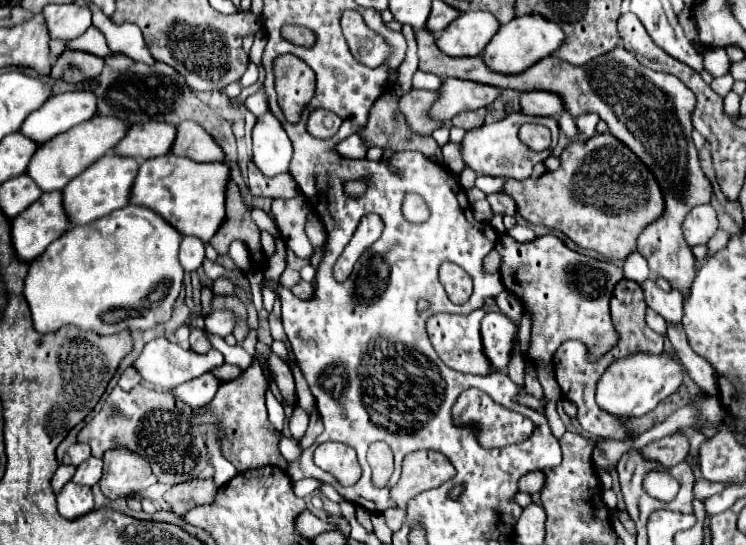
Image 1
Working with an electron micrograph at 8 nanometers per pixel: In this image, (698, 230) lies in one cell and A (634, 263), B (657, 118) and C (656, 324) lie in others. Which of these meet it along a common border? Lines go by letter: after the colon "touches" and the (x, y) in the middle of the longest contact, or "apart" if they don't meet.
A: apart
B: touches (683, 222)
C: apart

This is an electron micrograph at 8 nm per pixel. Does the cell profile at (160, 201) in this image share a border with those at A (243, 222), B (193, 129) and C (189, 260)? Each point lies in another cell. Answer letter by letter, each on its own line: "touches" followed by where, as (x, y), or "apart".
A: touches (224, 210)
B: touches (194, 159)
C: touches (195, 237)

